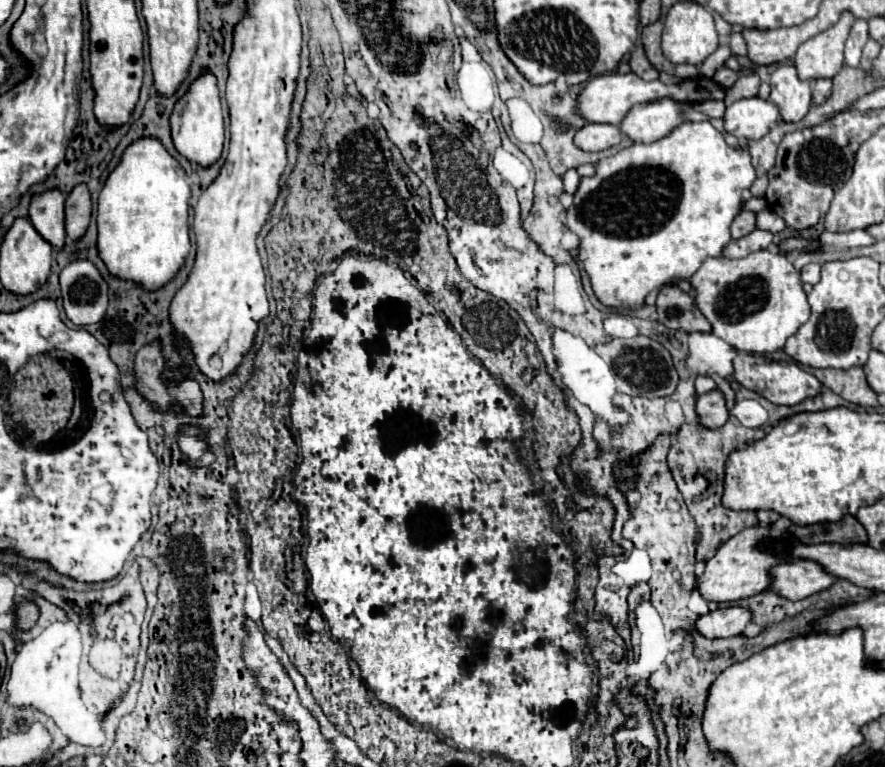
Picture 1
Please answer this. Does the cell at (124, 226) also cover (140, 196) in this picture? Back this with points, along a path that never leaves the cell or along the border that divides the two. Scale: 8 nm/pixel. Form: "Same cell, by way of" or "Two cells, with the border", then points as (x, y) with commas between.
Same cell, by way of (124, 205)

